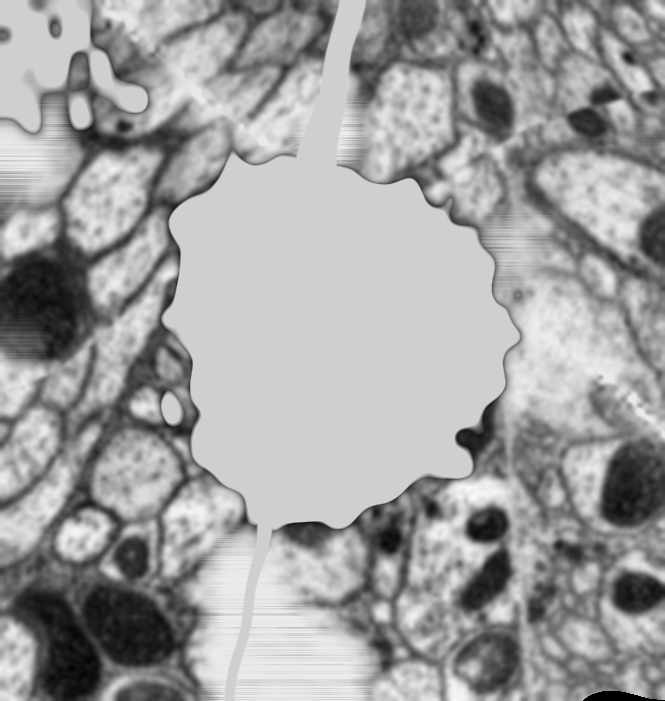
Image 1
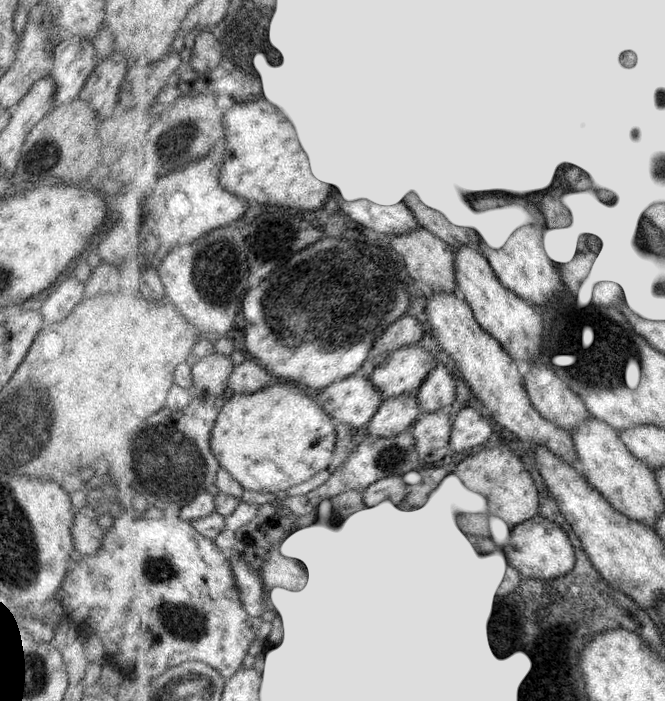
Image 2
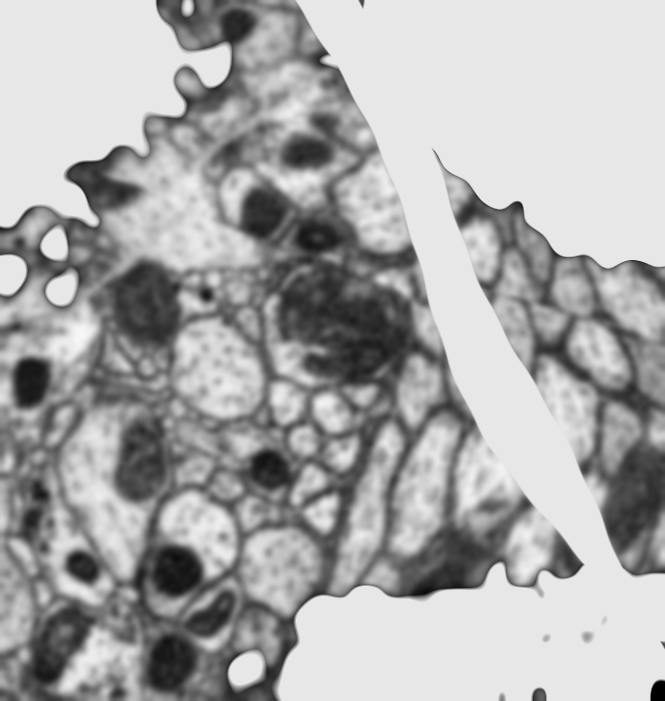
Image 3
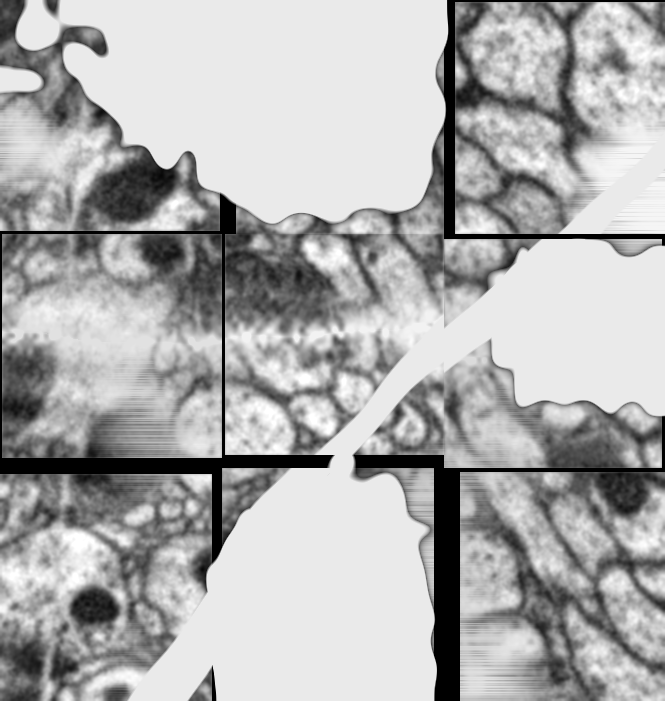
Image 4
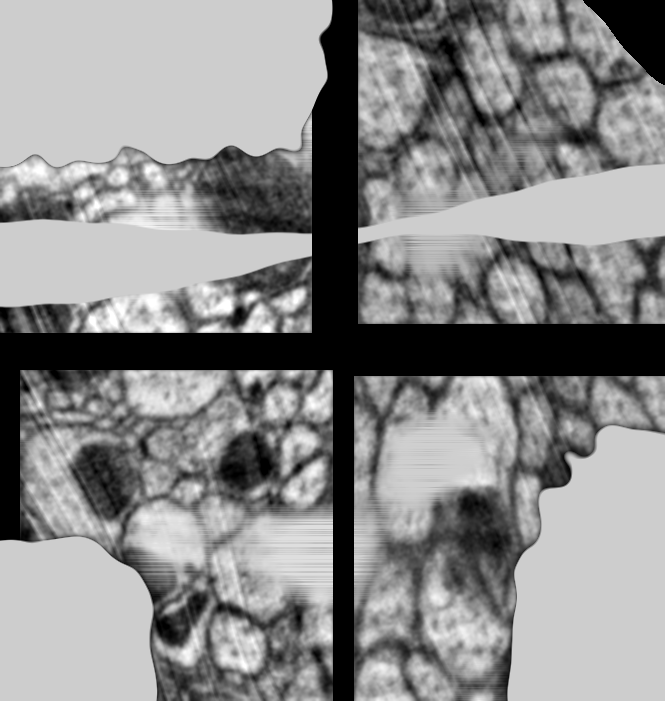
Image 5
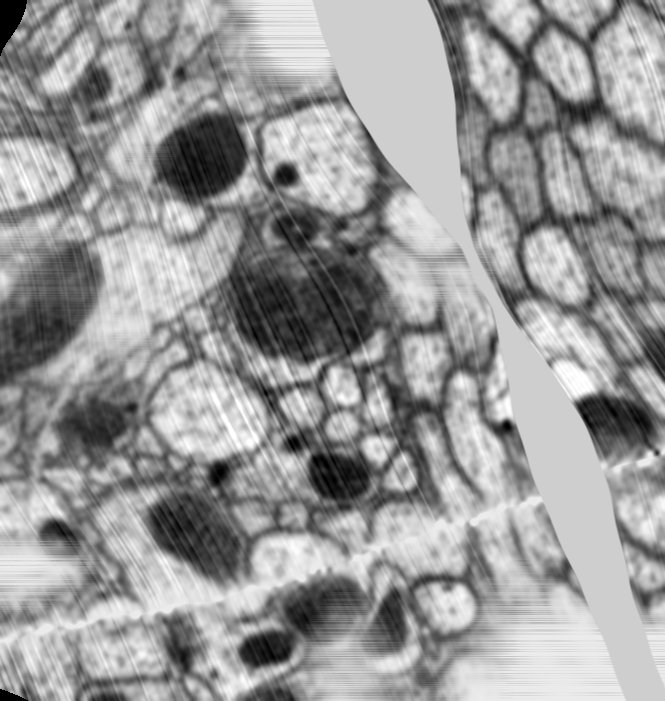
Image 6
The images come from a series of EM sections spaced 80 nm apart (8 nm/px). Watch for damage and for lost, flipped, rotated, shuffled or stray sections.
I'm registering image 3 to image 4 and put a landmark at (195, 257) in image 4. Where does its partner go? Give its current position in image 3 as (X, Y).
(281, 235)

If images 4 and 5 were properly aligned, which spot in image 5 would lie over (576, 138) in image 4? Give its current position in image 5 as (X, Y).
(645, 268)

